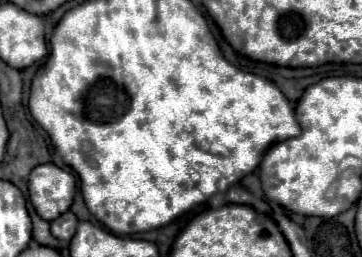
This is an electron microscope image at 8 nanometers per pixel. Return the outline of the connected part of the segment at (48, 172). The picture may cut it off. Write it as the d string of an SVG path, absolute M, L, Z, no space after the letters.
M40 164L30 172L28 194L38 216L44 220L54 220L64 214L76 192L74 174L58 168L56 164Z

